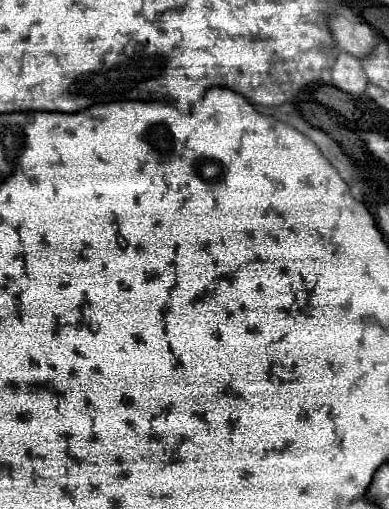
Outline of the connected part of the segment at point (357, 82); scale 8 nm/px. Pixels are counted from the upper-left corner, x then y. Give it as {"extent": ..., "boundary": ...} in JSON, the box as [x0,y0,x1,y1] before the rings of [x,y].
{"extent":[331,52,369,94],"boundary":[[[339,52],[335,66],[331,68],[331,78],[333,78],[333,86],[337,86],[339,90],[347,92],[347,94],[363,94],[369,78],[361,66],[359,60],[355,60],[351,54],[347,52]]]}

